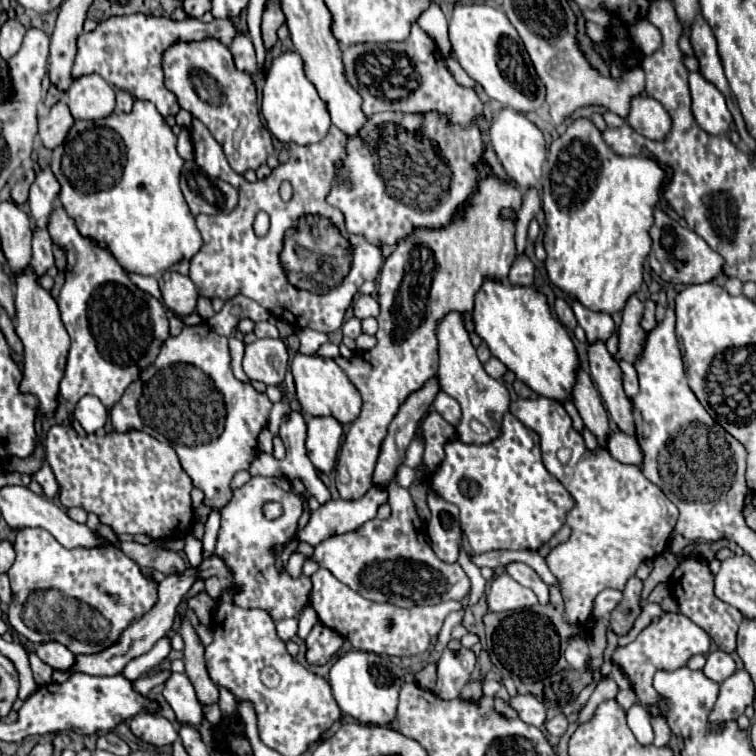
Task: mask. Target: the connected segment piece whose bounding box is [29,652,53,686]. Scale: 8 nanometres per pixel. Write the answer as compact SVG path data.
M29 652L29 662L31 662L31 670L33 670L33 678L39 686L51 682L51 676L53 676L53 670L51 666L47 666L43 660L39 660L39 656L35 652Z

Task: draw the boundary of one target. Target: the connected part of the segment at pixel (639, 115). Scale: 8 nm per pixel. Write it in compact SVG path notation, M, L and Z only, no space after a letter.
M639 94L631 98L631 110L627 116L627 124L645 138L663 140L671 128L671 118L665 108L651 96Z

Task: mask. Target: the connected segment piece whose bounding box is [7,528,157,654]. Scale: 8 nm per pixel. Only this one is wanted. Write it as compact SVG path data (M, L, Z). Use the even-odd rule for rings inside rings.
M43 528L19 530L13 546L15 546L17 558L15 558L15 564L7 572L11 580L11 590L13 590L13 602L9 604L9 624L13 626L15 632L23 634L27 640L31 640L31 630L23 624L21 610L29 594L37 590L55 588L99 610L111 622L111 630L103 642L93 644L93 642L79 642L71 638L67 642L67 648L73 654L91 654L91 652L105 650L107 646L111 646L111 642L115 642L115 638L119 638L119 634L135 618L147 614L147 610L151 610L157 602L157 584L147 580L141 574L139 566L131 562L131 558L127 558L117 546L111 546L111 550L83 550L83 548L67 550Z

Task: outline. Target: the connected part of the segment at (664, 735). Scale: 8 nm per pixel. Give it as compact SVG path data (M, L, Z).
M649 714L649 720L651 720L651 728L655 732L653 744L655 746L665 746L671 740L671 730L669 730L665 714Z

